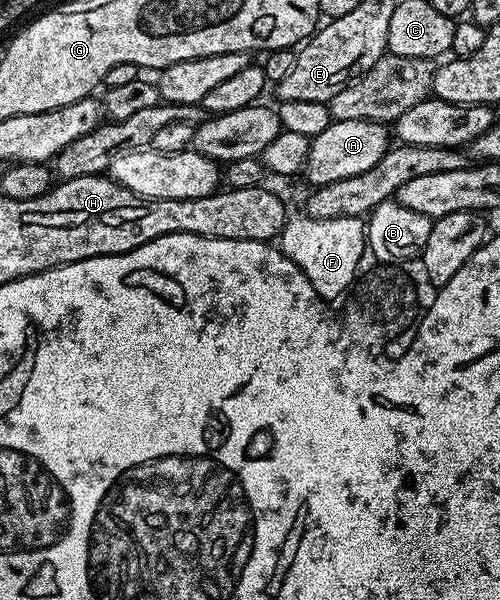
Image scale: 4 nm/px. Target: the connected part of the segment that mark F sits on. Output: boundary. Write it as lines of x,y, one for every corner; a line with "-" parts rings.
299,212
286,219
279,237
281,252
303,270
312,288
326,301
341,294
343,296
353,286
359,274
359,262
363,254
366,255
367,245
366,221
357,216
315,219
314,216

